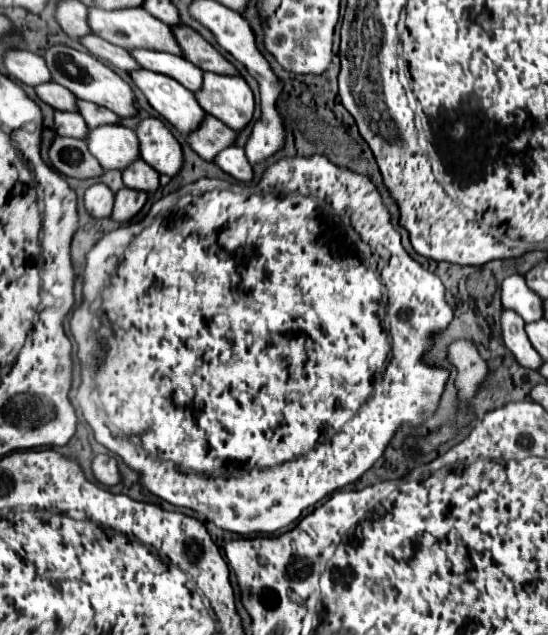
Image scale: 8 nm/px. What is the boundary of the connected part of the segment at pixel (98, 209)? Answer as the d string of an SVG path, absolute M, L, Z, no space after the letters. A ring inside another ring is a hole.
M98 182L92 184L86 192L84 192L84 206L86 210L94 216L94 218L106 218L112 214L112 206L114 206L114 192Z

